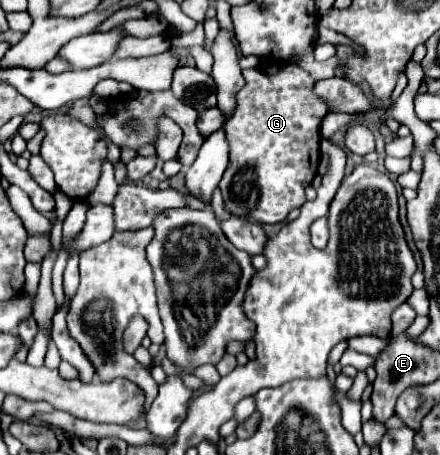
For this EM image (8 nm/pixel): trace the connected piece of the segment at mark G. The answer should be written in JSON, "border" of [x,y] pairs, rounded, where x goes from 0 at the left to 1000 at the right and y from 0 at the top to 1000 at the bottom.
{"border":[[[650,143],[623,165],[595,152],[559,152],[555,174],[559,187],[550,204],[541,204],[536,248],[514,270],[523,363],[500,398],[500,415],[509,429],[509,451],[527,464],[527,473],[568,477],[568,486],[586,490],[636,490],[664,459],[686,455],[695,442],[691,415],[709,402],[727,354],[727,297],[718,292],[727,288],[736,253],[750,248],[750,231],[714,204],[718,174],[677,152],[677,143]]]}

